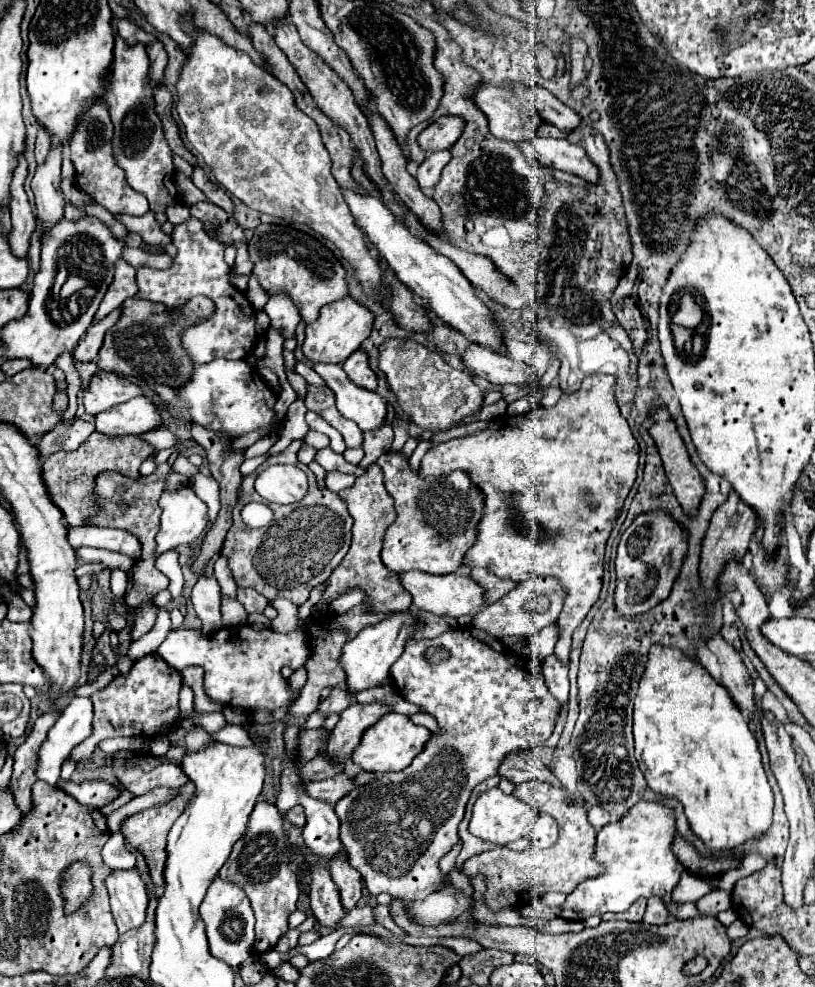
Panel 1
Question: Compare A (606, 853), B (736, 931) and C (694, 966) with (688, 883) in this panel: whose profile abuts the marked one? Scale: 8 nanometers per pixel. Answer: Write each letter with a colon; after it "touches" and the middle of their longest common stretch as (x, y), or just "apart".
A: touches (678, 882)
B: apart
C: apart

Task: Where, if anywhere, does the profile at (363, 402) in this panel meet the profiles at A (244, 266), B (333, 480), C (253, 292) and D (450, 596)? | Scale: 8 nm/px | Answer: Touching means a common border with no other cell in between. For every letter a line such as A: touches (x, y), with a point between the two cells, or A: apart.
A: apart
B: apart
C: apart
D: apart

